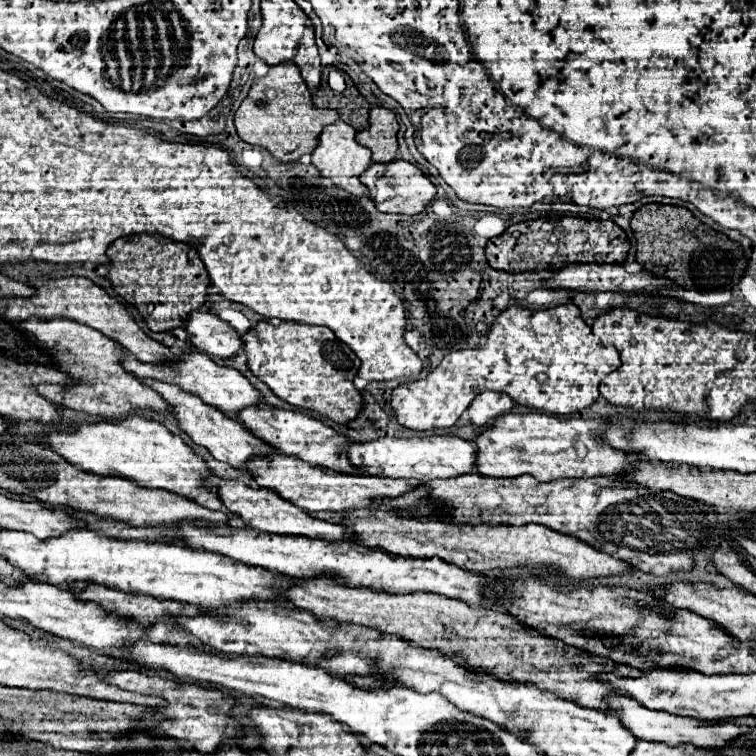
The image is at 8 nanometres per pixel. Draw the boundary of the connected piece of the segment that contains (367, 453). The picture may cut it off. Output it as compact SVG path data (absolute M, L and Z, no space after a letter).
M383 437L365 443L351 443L347 447L347 459L353 467L367 475L393 477L393 479L415 479L419 483L431 479L447 479L465 473L475 473L475 447L471 441L459 437L411 437L411 439L393 439Z

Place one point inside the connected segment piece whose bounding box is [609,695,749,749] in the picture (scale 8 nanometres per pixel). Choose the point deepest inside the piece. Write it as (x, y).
(650, 725)

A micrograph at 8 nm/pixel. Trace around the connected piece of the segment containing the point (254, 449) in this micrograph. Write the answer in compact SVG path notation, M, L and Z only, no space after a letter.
M143 379L141 383L151 387L153 391L157 391L171 405L171 413L177 419L177 427L183 433L187 433L197 445L205 447L217 461L225 461L233 467L241 467L253 453L273 453L273 447L269 447L267 443L257 439L237 419L231 419L231 417L223 415L219 409L203 403L199 397L195 397L191 393L185 393L181 387L175 387L175 385L163 383L163 381L155 381L155 379Z

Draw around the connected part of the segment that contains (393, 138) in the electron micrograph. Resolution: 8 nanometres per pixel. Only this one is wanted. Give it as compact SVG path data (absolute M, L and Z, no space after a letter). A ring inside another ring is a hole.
M373 107L369 127L357 133L357 143L371 149L373 161L389 163L397 155L397 131L395 113L385 107Z

